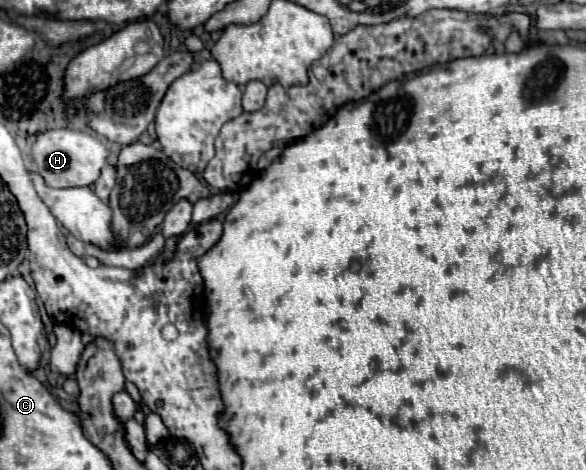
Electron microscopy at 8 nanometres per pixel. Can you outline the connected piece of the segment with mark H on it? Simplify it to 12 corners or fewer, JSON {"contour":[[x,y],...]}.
{"contour":[[54,129],[32,147],[50,187],[92,187],[108,149],[86,131]]}

